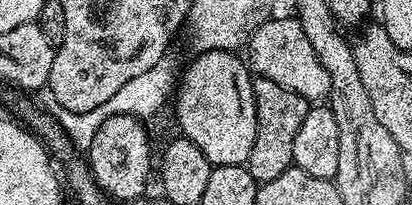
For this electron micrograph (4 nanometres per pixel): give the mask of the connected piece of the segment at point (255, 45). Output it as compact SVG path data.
M296 17L273 18L261 27L256 27L248 39L248 50L247 65L256 77L275 80L275 84L287 88L287 92L303 96L310 104L328 99L331 79L327 76L327 68L319 64L319 56L315 56L315 48L311 48Z

